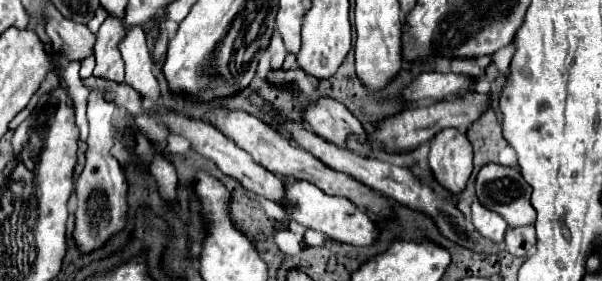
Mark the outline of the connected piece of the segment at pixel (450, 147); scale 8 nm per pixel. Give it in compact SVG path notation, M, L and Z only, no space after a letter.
M443 129L431 141L429 167L449 193L459 195L473 171L473 147L457 129Z

